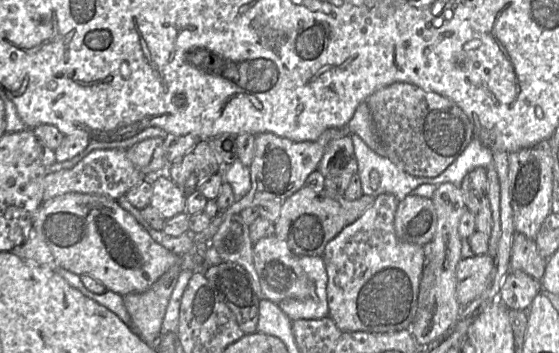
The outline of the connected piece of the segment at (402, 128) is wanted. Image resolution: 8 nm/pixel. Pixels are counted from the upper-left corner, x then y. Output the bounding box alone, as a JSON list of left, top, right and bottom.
[366,82,474,177]

